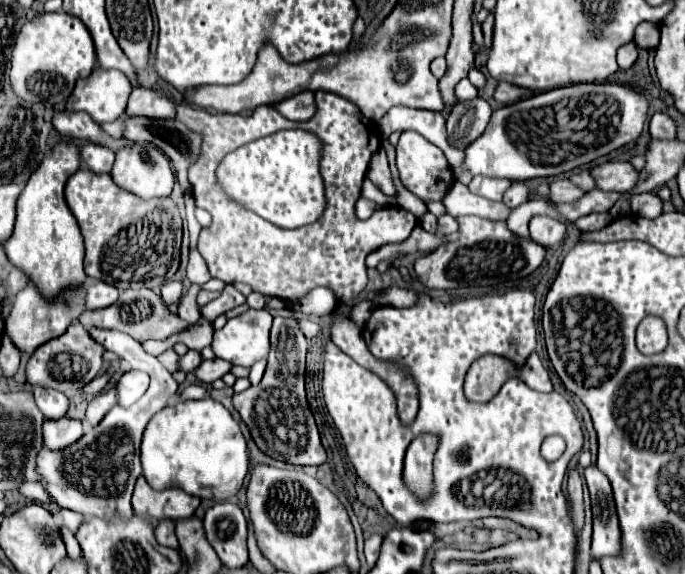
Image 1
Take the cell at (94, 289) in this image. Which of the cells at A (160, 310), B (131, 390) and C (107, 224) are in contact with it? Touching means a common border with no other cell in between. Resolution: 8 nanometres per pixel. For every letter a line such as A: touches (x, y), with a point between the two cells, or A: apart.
A: touches (106, 306)
B: apart
C: touches (105, 282)

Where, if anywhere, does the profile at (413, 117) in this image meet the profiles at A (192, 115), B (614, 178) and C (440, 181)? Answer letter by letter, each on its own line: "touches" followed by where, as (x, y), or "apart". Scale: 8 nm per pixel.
A: touches (379, 130)
B: apart
C: touches (433, 144)

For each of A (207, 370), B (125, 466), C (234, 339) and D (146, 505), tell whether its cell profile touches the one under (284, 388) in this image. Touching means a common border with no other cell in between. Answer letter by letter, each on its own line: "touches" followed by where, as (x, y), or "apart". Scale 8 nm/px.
A: apart
B: apart
C: touches (268, 338)
D: apart

